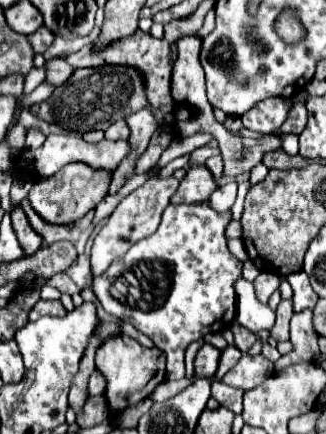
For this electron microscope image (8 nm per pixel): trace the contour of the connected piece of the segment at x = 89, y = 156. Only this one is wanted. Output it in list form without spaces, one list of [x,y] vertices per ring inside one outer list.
[[[47,135],[45,143],[39,149],[23,149],[19,153],[19,163],[17,169],[21,173],[33,173],[35,177],[51,177],[55,175],[61,167],[67,163],[85,163],[93,169],[103,169],[103,171],[115,171],[119,163],[131,153],[129,141],[109,141],[103,139],[101,143],[87,143],[77,135]]]

